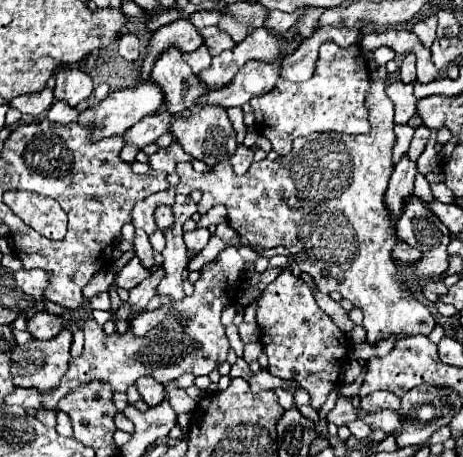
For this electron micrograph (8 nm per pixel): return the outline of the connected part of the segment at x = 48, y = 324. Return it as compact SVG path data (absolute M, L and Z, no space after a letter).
M39 312L35 314L35 318L29 320L29 332L37 340L51 340L55 334L59 334L59 330L65 330L67 326L69 326L69 320L49 312Z

